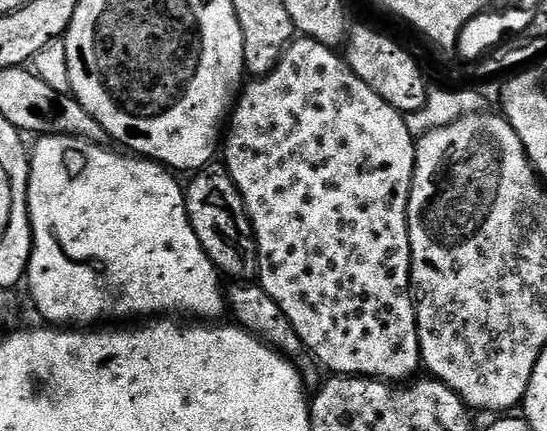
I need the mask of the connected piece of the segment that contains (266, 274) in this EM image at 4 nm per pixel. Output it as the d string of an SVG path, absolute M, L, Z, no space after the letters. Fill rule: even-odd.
M308 38L294 39L293 43L285 49L284 54L279 58L275 70L271 70L266 76L254 79L249 83L244 85L243 91L240 93L239 99L236 101L231 113L231 119L227 124L227 135L223 140L223 156L225 152L223 167L229 173L229 176L233 179L235 186L239 190L239 194L243 198L245 209L249 215L249 221L253 227L253 237L257 243L257 280L261 288L267 294L271 294L271 298L279 306L279 310L283 310L283 314L287 314L287 322L291 322L295 334L305 343L306 353L310 357L313 355L318 360L316 363L322 369L324 369L323 367L326 368L326 373L338 376L367 376L370 380L384 380L386 382L405 382L410 378L416 377L418 375L417 367L420 369L423 361L421 358L421 343L419 342L419 334L417 333L417 306L413 298L413 290L409 278L409 271L411 270L409 195L411 194L411 186L413 185L413 171L415 170L415 158L417 157L417 140L411 134L411 130L407 130L404 115L395 111L383 98L379 98L379 94L375 94L375 90L371 90L371 86L367 86L367 82L363 82L363 78L356 76L334 49L323 46L319 42Z

